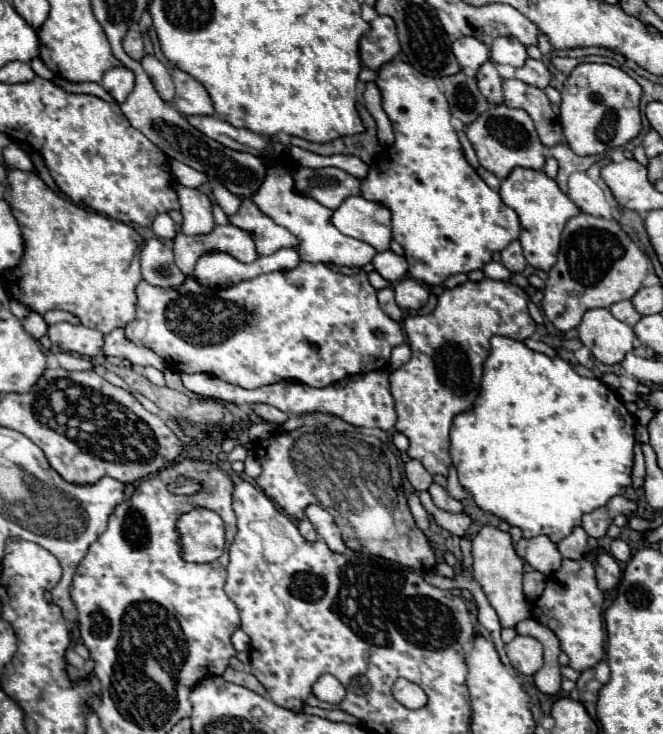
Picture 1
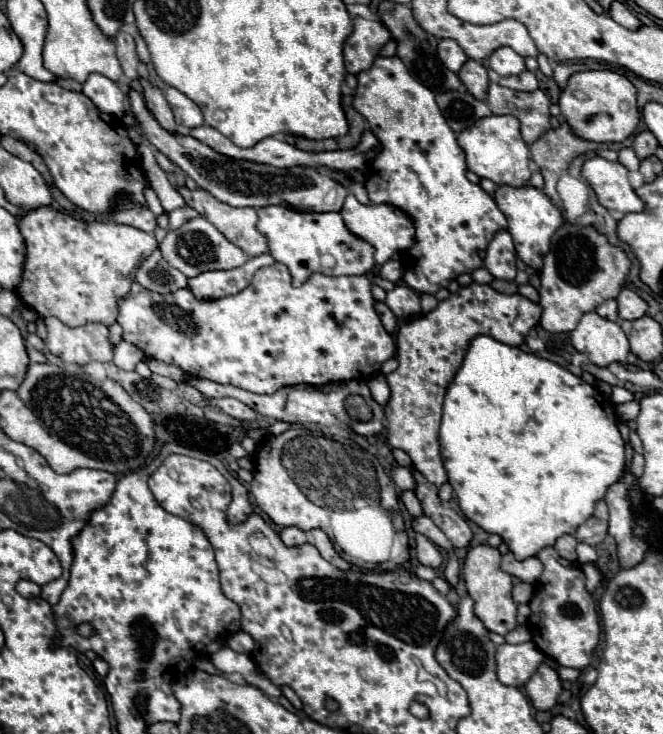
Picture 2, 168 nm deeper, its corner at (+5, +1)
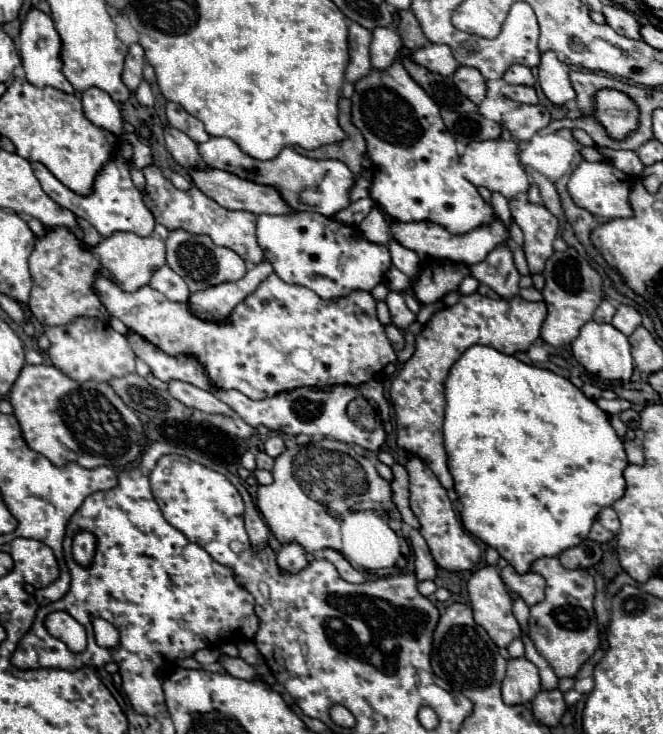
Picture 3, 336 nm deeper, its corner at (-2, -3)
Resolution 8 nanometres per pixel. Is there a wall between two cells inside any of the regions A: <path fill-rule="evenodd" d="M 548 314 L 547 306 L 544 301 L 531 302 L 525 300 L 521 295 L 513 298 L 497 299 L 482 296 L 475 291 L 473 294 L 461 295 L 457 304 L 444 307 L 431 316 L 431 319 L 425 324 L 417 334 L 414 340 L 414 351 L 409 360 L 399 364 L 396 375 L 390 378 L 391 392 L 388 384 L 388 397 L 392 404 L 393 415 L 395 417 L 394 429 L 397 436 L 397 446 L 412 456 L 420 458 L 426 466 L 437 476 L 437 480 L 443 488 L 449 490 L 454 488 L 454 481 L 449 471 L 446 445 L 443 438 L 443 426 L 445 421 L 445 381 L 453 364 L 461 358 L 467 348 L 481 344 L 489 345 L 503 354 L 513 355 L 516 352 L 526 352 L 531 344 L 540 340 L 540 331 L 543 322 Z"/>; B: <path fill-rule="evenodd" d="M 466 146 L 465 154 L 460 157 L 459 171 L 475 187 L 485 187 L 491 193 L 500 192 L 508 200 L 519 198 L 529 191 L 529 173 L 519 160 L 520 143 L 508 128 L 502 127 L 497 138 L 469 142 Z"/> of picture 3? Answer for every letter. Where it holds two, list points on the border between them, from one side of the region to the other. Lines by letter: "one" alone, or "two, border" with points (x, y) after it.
A: one
B: one

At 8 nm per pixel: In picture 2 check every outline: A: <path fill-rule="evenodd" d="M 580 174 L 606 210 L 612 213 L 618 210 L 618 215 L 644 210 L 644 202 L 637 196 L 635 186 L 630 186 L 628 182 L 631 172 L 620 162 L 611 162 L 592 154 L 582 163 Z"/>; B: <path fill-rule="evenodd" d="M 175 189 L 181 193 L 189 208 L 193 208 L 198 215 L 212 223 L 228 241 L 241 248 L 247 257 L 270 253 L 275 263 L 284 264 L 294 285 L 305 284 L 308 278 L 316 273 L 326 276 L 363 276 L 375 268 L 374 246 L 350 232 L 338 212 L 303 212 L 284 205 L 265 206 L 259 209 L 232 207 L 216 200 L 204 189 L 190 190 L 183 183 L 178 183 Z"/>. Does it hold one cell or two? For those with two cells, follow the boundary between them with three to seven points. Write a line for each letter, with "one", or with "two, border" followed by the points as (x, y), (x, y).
A: one
B: two, border (257, 209), (255, 227), (265, 238), (269, 252)

